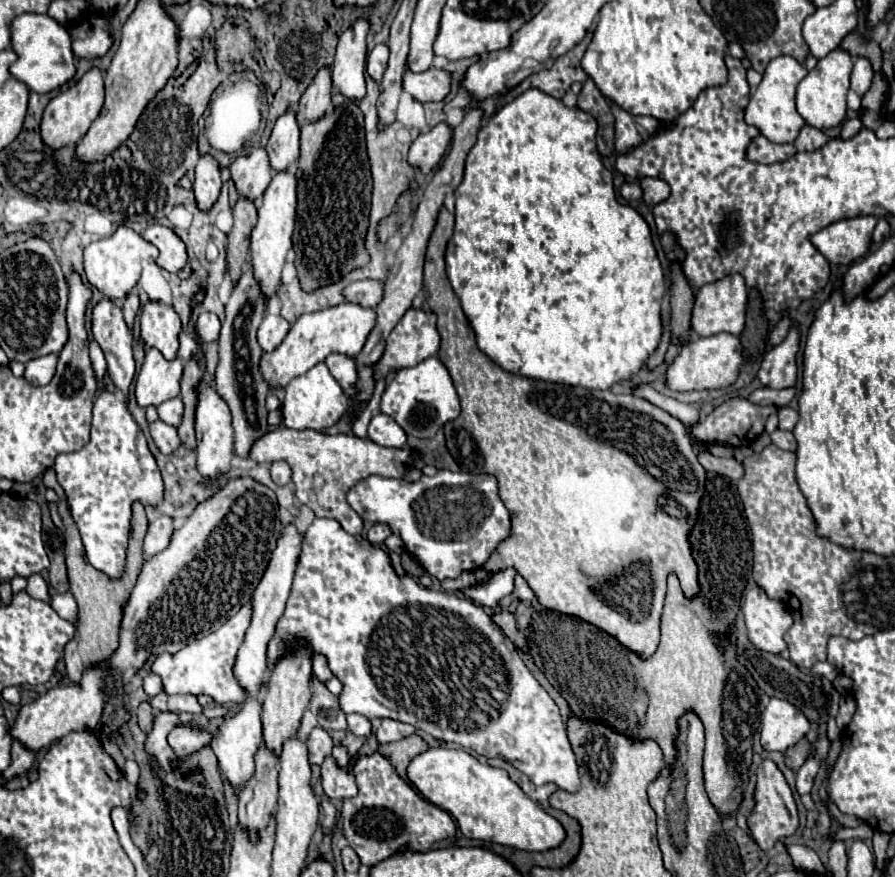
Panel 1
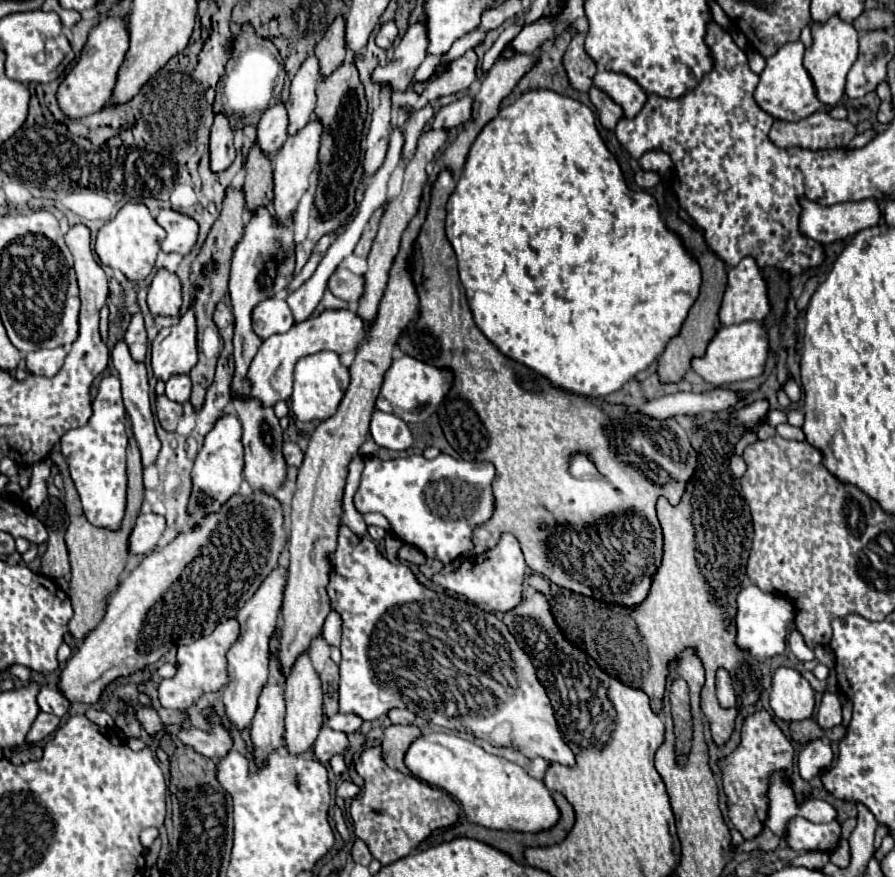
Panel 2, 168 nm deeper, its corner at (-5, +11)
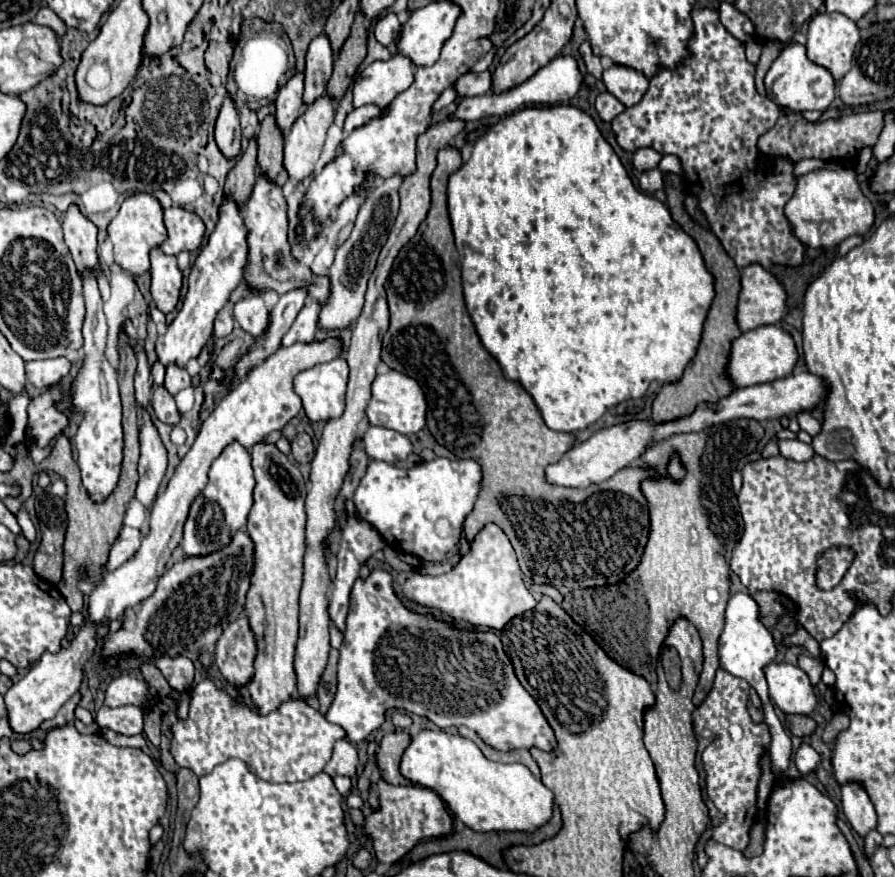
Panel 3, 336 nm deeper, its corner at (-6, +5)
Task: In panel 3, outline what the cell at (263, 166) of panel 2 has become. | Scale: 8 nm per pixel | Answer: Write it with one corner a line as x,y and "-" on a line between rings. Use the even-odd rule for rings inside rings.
267,114
261,122
261,130
257,134
259,140
259,156
257,162
261,170
279,186
283,186
289,176
283,168
283,134
275,124
275,114

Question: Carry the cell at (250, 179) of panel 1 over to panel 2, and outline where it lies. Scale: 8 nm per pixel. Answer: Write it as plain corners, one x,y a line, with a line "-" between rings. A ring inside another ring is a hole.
278,102
262,114
256,126
256,140
254,140
254,144
262,150
262,154
266,154
268,158
278,154
278,150
288,138
286,126
288,126
288,116
284,104

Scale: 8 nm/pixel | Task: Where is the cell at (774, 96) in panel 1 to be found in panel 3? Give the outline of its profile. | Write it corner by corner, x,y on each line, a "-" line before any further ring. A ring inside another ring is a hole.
793,42
791,46
787,46
777,60
771,64
767,78
765,78
765,88
767,88
767,96
777,104
777,106
785,106
791,108
795,112
803,112
803,110
827,110
827,106
833,102
835,98
835,80
831,76
831,72
827,72
827,68
811,62
805,54
805,46

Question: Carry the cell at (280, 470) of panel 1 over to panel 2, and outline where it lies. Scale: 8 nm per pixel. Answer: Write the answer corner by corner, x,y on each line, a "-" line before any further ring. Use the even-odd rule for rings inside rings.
286,442
284,448
282,448
282,454
284,454
288,466
296,466
296,468
298,468
298,466
302,464
304,452
302,452
302,448
300,448
296,442

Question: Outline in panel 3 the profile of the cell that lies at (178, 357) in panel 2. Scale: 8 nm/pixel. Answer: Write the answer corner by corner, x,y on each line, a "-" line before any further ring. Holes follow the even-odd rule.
225,196
219,206
219,222
209,236
207,244
201,248
191,274
189,274
189,290
183,300
183,308
179,310
177,318
167,326
167,332
157,338
157,356
163,366
177,364
185,366
191,358
197,358
201,348
213,334
213,320
217,312
229,302
231,292
243,280
243,268
247,264
247,234
249,230
243,224
241,206

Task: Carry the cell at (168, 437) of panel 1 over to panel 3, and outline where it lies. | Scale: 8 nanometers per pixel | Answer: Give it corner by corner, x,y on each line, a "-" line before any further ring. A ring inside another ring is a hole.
153,386
151,406
155,410
155,416
161,422
165,422
165,424
177,424
179,422
179,410
175,406
173,396
165,390
165,386

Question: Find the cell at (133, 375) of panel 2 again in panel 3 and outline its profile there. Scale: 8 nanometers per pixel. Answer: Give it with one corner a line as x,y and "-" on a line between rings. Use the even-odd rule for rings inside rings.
143,410
145,424
139,432
139,442
141,442
141,458
139,458
139,482
135,490
135,498
151,510
161,486
161,480
167,470
167,450
147,414

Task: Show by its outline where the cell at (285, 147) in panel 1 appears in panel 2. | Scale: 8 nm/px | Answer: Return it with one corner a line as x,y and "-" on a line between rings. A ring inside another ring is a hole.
310,56
298,74
292,80
290,86
290,98
286,102
286,112
290,118
288,134
296,134
310,122
310,116
316,106
316,86
318,86
318,60
316,56

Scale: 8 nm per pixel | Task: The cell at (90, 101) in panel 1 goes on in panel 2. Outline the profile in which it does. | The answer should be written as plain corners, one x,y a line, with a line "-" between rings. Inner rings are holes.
104,18
96,28
92,28
88,42
80,54
78,64
70,70
70,74
64,78
64,82
58,88
58,106
68,118
84,118
98,110
102,110
110,96
112,88
116,84
116,72
124,60
124,54
128,50
128,30
126,30
126,18

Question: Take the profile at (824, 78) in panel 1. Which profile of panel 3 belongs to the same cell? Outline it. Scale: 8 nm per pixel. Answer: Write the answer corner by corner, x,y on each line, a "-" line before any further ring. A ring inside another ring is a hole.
839,12
815,14
809,20
807,58
825,66
837,82
851,68
857,42
857,24

